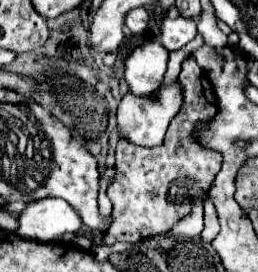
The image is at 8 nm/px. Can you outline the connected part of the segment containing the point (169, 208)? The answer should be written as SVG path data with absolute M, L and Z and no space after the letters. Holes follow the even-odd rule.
M189 56L182 63L178 80L183 85L185 102L179 114L171 120L167 136L161 146L143 148L143 146L131 144L129 140L119 138L115 178L107 188L107 196L113 202L113 214L111 214L109 230L101 238L103 244L139 242L139 240L169 232L181 218L185 218L191 212L191 200L201 198L203 194L209 192L215 174L221 170L221 154L215 150L207 150L193 140L195 124L199 120L209 120L217 114L213 88L193 56ZM175 180L189 180L189 186L185 188L185 192L177 192L177 196L181 194L187 196L187 202L183 204L179 204L179 198L175 196L175 192L169 192Z

